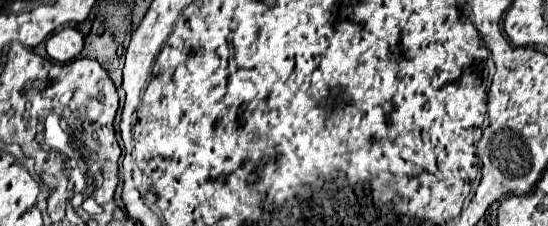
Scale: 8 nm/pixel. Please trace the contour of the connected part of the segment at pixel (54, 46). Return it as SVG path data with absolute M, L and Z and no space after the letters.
M62 28L48 36L46 40L46 52L56 62L68 62L80 54L84 46L84 38L74 28Z

